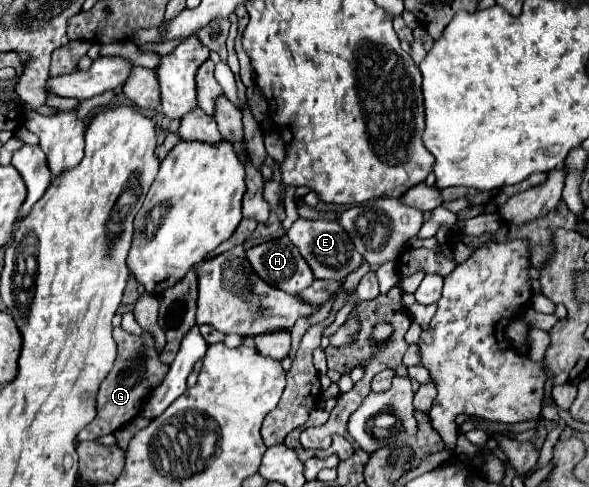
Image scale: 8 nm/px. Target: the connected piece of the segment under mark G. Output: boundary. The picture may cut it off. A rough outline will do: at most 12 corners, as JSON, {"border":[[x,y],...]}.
{"border":[[115,327],[117,359],[99,385],[93,441],[137,417],[169,367],[149,333]]}

